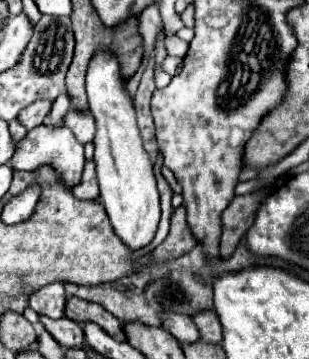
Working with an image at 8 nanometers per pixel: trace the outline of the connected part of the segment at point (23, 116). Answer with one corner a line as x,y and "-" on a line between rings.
37,100
37,102
29,104
25,110
21,110
21,114
17,116
17,120
19,120
27,130
31,130
31,128
35,128
35,126
39,126
39,124
43,122
43,118
45,118
47,112
49,112
49,108
51,108
51,102
49,102
49,100

